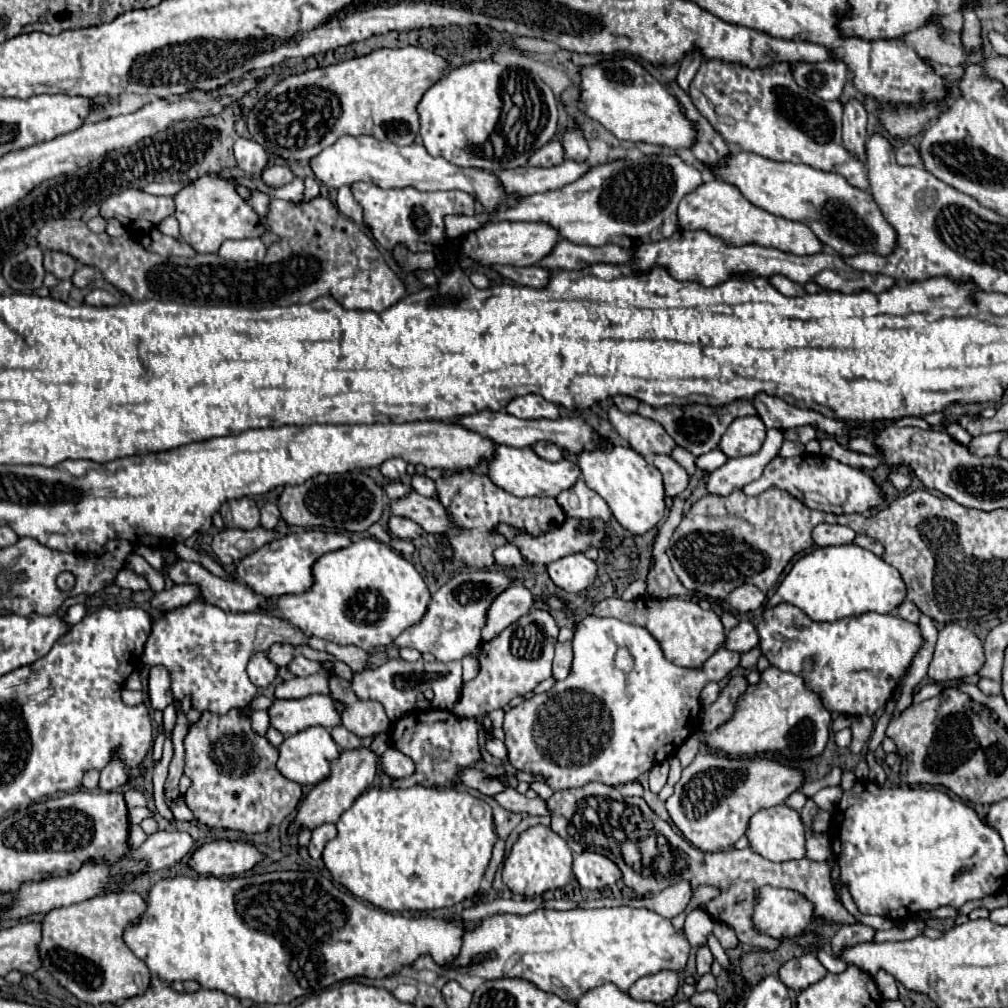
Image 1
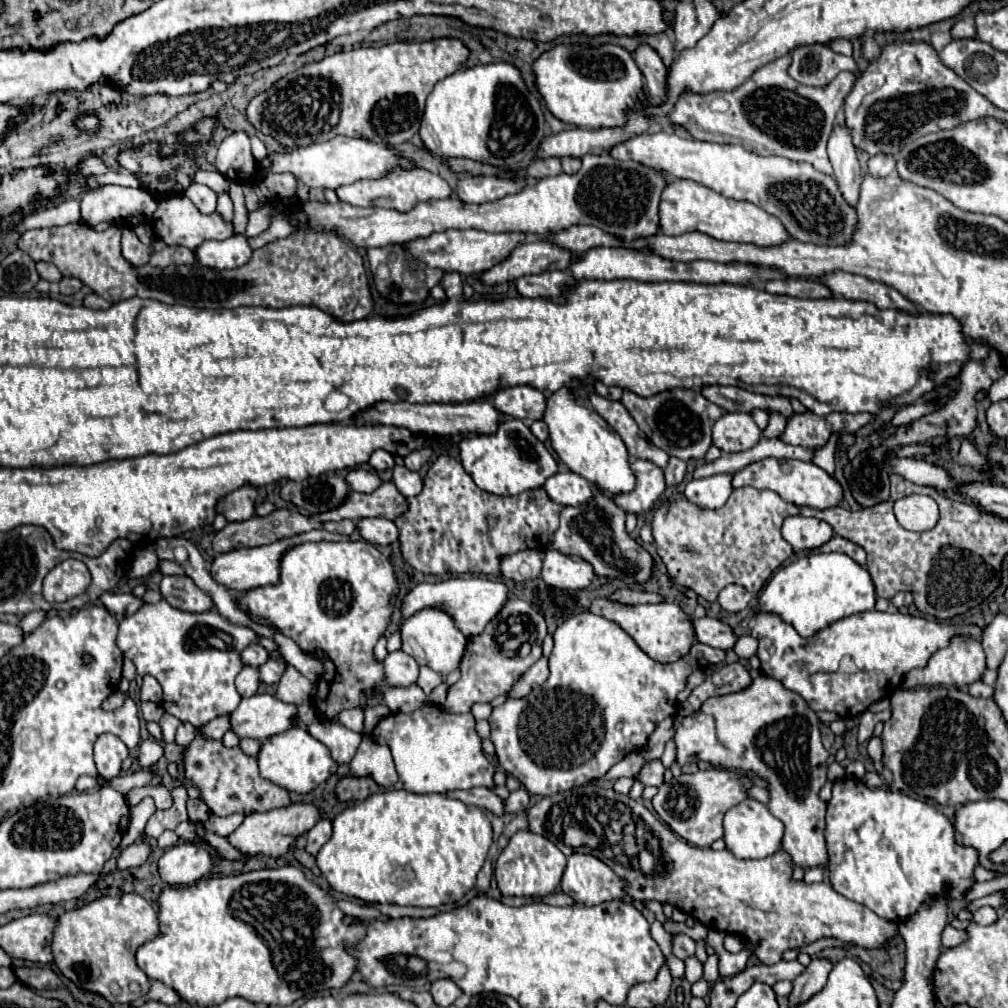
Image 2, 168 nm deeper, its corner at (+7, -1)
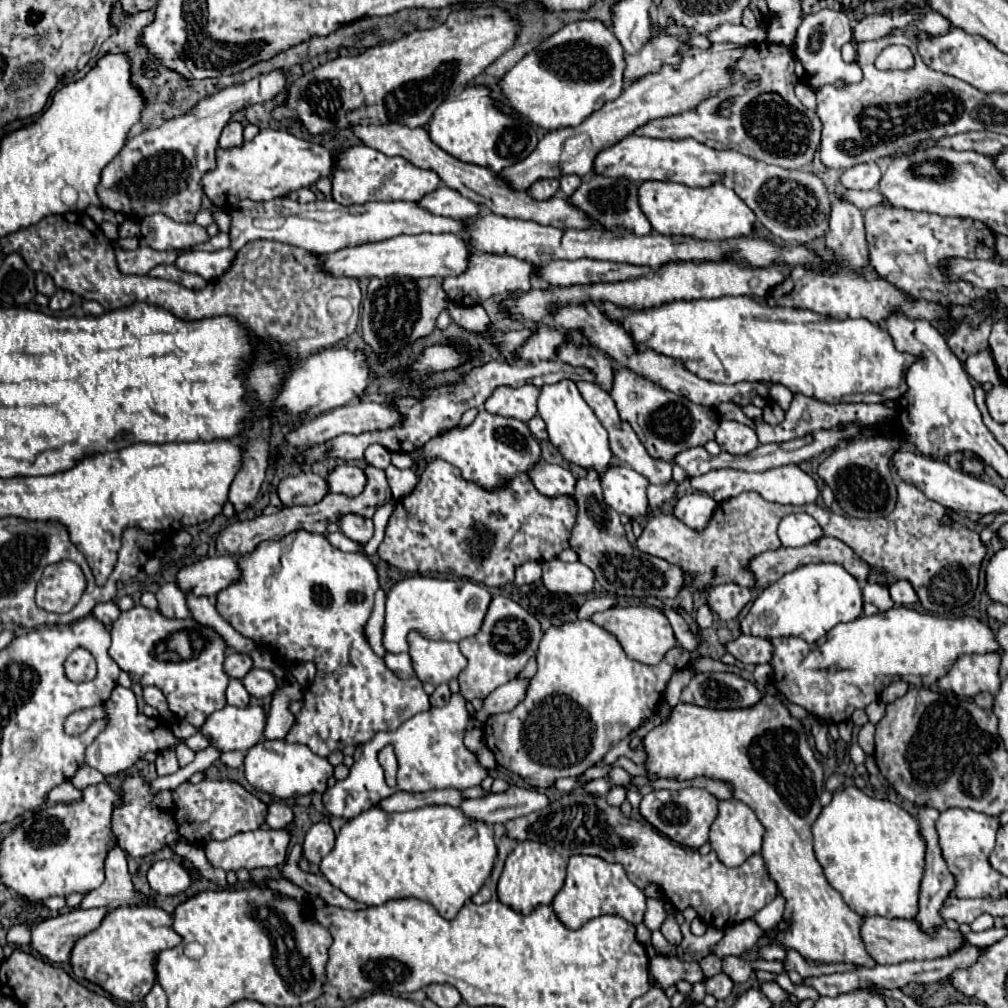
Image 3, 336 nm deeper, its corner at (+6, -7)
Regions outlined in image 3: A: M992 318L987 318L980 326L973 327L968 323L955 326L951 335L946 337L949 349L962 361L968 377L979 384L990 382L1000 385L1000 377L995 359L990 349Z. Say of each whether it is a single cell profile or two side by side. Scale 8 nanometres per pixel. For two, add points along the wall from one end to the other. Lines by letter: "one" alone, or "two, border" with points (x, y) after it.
A: two, border (989, 347), (987, 346), (981, 351), (970, 354), (963, 362)

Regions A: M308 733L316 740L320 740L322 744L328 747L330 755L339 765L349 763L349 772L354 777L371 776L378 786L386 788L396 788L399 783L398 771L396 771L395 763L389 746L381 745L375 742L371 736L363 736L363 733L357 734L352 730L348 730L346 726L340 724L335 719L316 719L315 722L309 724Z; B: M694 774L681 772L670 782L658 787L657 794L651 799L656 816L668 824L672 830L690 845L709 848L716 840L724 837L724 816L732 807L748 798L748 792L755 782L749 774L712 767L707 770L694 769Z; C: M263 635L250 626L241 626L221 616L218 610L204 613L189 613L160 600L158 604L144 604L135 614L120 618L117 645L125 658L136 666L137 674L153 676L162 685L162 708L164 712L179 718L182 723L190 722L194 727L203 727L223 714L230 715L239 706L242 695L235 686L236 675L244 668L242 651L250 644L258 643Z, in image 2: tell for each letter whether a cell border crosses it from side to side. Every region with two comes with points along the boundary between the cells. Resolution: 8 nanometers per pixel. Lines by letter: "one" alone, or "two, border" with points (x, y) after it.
A: two, border (363, 736), (357, 749), (349, 762)
B: one
C: one

